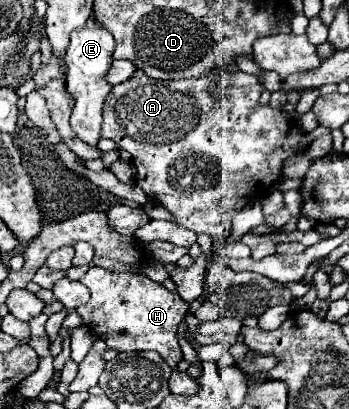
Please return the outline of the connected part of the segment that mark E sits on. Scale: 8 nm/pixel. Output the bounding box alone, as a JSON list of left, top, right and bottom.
[66,18,114,146]

